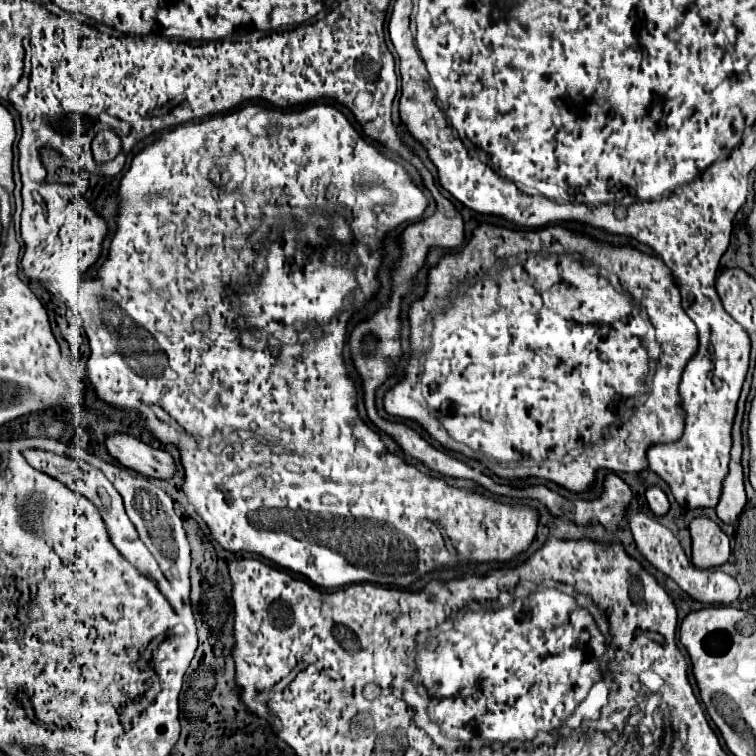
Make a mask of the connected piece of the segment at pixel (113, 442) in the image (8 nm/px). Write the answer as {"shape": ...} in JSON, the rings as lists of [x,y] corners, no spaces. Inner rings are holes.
{"shape":[[[126,434],[108,436],[106,446],[112,458],[116,458],[122,466],[136,470],[138,474],[146,478],[170,480],[176,474],[174,458],[168,452],[164,452],[162,448],[148,446]]]}

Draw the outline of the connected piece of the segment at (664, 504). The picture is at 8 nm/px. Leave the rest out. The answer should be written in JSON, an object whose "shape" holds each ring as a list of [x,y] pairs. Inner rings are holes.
{"shape":[[[658,486],[648,488],[648,492],[646,492],[646,500],[648,500],[648,506],[650,506],[650,510],[654,512],[656,518],[664,516],[664,514],[670,510],[670,502],[668,502],[666,494],[664,494]]]}

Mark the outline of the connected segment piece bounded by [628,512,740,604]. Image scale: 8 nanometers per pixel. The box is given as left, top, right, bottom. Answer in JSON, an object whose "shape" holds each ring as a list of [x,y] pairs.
{"shape":[[[628,512],[628,522],[630,522],[630,530],[634,534],[634,542],[640,550],[640,554],[662,574],[666,574],[668,578],[672,578],[692,600],[702,602],[702,604],[732,604],[738,594],[738,582],[730,576],[724,574],[718,568],[710,568],[710,570],[700,570],[696,568],[690,558],[684,554],[678,538],[666,528],[662,526],[656,518],[646,516],[644,512]]]}

